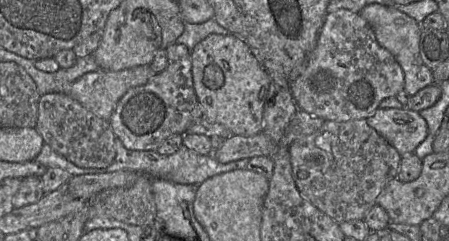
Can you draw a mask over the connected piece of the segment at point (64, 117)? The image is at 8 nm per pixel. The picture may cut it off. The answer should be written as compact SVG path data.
M48 93L40 97L35 129L44 143L78 167L106 168L115 159L116 136L109 121L95 116L65 93Z

